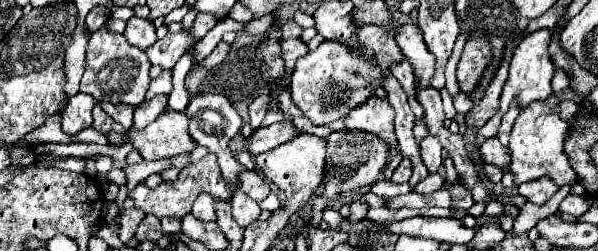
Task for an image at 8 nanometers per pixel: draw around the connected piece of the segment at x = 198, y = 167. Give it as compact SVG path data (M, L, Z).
M207 154L205 158L201 158L199 162L187 166L181 170L179 178L175 182L163 182L159 184L157 188L147 188L145 184L137 184L131 192L129 192L129 198L133 198L135 206L141 208L143 212L147 214L153 214L157 218L163 218L163 216L177 216L177 218L183 218L185 214L191 212L193 208L193 202L195 198L201 194L201 192L207 192L211 194L213 198L221 196L229 202L229 188L225 188L225 180L221 176L221 170L219 170L219 164L217 164L217 158L213 154Z

